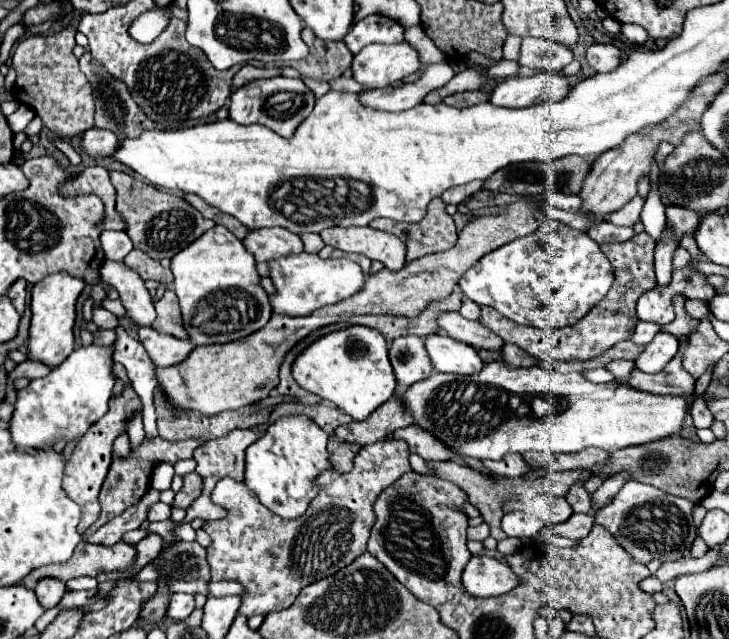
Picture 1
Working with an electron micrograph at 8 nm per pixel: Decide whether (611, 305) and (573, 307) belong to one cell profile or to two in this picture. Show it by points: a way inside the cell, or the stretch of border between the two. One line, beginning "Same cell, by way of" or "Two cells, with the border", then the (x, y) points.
Two cells, with the border (556, 329), (576, 325), (576, 322), (579, 322), (598, 302), (604, 299), (604, 296), (608, 295), (616, 278)

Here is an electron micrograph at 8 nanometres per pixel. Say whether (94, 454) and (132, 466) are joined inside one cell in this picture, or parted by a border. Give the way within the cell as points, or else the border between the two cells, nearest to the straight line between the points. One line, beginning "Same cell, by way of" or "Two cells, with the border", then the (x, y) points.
Two cells, with the border (83, 534), (100, 517), (99, 491), (112, 465), (113, 455)

